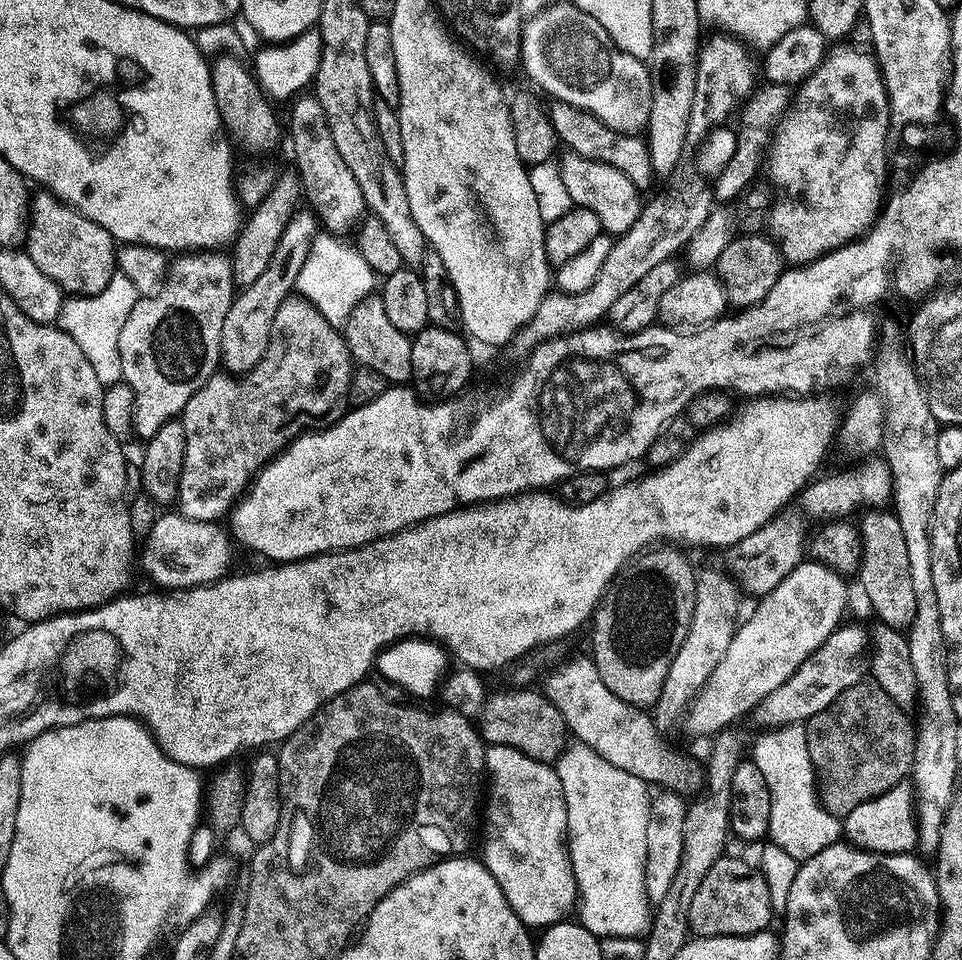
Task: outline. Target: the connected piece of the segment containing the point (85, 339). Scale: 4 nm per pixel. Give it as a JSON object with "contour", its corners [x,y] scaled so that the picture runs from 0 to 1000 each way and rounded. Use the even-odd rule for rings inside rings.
{"contour":[[[121,282],[106,302],[97,308],[75,308],[68,311],[67,322],[62,325],[61,341],[65,342],[77,356],[81,356],[85,369],[94,377],[98,384],[98,391],[106,401],[124,400],[127,393],[125,390],[125,370],[123,369],[123,348],[127,348],[127,339],[131,331],[135,331],[135,323],[139,323],[142,315],[142,306],[139,302],[139,294],[131,290],[125,282]]]}

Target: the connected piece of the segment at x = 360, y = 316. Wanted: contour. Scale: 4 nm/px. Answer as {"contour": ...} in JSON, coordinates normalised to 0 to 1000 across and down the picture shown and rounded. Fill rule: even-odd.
{"contour":[[[394,306],[383,308],[366,324],[356,349],[362,357],[362,368],[373,382],[389,385],[389,390],[397,390],[400,398],[407,402],[420,402],[427,397],[428,356],[425,347],[414,344],[414,340],[405,336]]]}

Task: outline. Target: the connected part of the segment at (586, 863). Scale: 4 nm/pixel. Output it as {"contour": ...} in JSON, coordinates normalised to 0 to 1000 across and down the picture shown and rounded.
{"contour":[[[602,773],[589,778],[577,795],[577,802],[584,815],[584,827],[588,835],[588,860],[590,861],[590,897],[599,916],[602,961],[619,975],[665,975],[673,972],[677,961],[676,941],[668,919],[672,898],[672,860],[675,850],[675,818],[668,813],[634,798],[626,785],[613,781]]]}

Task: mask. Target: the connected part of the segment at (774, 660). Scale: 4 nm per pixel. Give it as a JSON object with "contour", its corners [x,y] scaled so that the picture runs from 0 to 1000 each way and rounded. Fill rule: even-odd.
{"contour":[[[833,585],[820,600],[813,602],[805,615],[800,615],[795,621],[789,622],[786,634],[777,642],[766,653],[763,665],[759,665],[759,674],[755,676],[755,682],[751,690],[742,696],[742,702],[738,704],[735,715],[727,722],[717,739],[719,746],[719,758],[730,766],[739,768],[741,765],[751,761],[752,758],[764,755],[768,746],[773,746],[785,740],[800,723],[800,719],[809,719],[817,706],[834,694],[863,665],[863,660],[874,653],[878,645],[877,636],[881,633],[881,608],[876,599],[861,592],[857,588],[847,585]]]}

